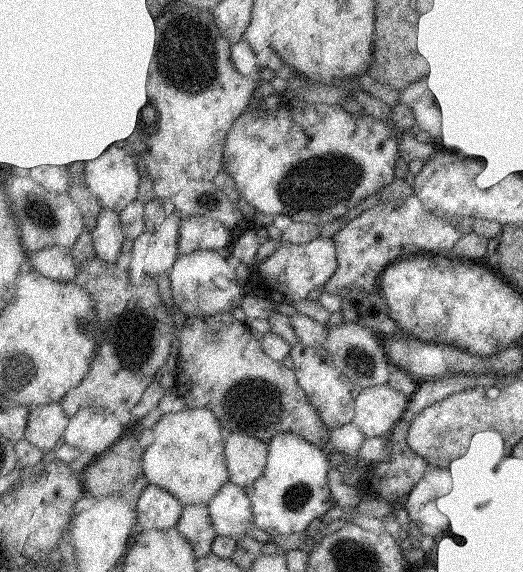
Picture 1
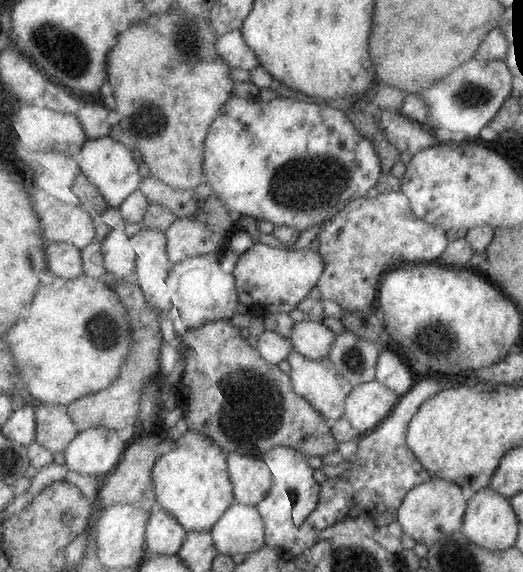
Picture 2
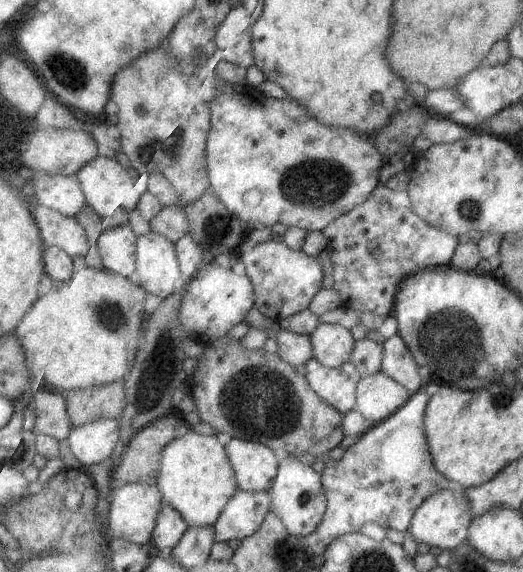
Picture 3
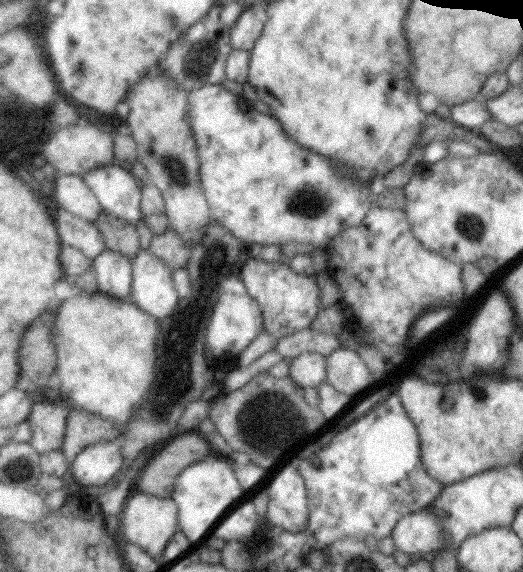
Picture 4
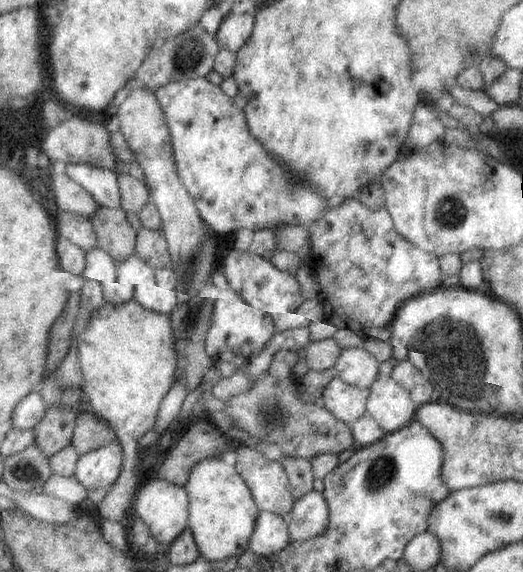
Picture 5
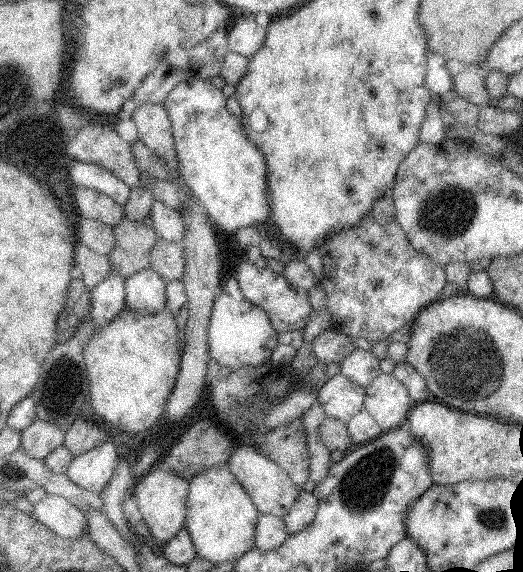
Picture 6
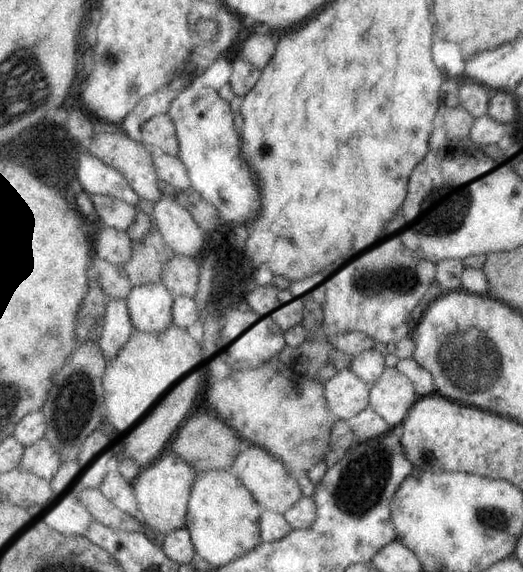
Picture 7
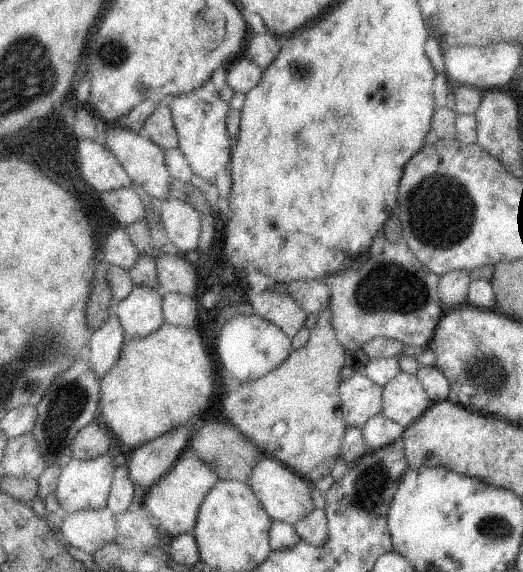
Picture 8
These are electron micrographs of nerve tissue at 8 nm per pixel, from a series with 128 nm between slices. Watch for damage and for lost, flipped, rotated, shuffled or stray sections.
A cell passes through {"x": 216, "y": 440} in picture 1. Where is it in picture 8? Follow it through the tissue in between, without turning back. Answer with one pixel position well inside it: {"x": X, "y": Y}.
{"x": 233, "y": 533}

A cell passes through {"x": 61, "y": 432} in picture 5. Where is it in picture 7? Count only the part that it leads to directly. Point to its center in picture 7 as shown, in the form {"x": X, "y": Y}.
{"x": 43, "y": 459}

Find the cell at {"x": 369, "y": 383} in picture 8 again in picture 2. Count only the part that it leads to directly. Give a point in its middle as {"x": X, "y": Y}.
{"x": 321, "y": 383}

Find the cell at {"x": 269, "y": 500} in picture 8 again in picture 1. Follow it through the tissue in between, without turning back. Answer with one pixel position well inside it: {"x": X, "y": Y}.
{"x": 247, "y": 456}

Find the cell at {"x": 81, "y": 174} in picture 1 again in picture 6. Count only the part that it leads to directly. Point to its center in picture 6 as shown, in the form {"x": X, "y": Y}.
{"x": 136, "y": 242}

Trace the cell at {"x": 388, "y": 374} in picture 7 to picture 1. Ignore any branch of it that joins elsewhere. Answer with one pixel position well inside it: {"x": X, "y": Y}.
{"x": 378, "y": 409}

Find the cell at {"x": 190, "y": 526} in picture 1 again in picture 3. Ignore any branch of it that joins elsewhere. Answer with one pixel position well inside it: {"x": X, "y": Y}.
{"x": 197, "y": 545}

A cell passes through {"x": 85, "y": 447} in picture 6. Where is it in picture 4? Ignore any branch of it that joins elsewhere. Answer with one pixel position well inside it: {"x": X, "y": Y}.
{"x": 85, "y": 429}

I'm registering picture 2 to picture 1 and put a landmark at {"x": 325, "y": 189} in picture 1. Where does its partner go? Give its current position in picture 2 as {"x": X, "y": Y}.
{"x": 316, "y": 189}

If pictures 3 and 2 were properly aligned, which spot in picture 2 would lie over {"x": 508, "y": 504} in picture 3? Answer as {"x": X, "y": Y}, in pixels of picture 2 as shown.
{"x": 498, "y": 506}

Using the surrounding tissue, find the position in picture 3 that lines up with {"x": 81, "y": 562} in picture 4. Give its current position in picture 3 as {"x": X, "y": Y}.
{"x": 77, "y": 543}

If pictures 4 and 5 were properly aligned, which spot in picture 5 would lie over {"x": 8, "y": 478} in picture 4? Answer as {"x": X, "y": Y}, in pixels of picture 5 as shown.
{"x": 12, "y": 474}

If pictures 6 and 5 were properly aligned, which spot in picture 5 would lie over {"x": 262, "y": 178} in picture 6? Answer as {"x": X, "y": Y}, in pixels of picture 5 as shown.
{"x": 253, "y": 176}

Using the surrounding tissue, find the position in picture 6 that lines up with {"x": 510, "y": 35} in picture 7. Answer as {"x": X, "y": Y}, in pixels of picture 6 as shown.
{"x": 505, "y": 29}

